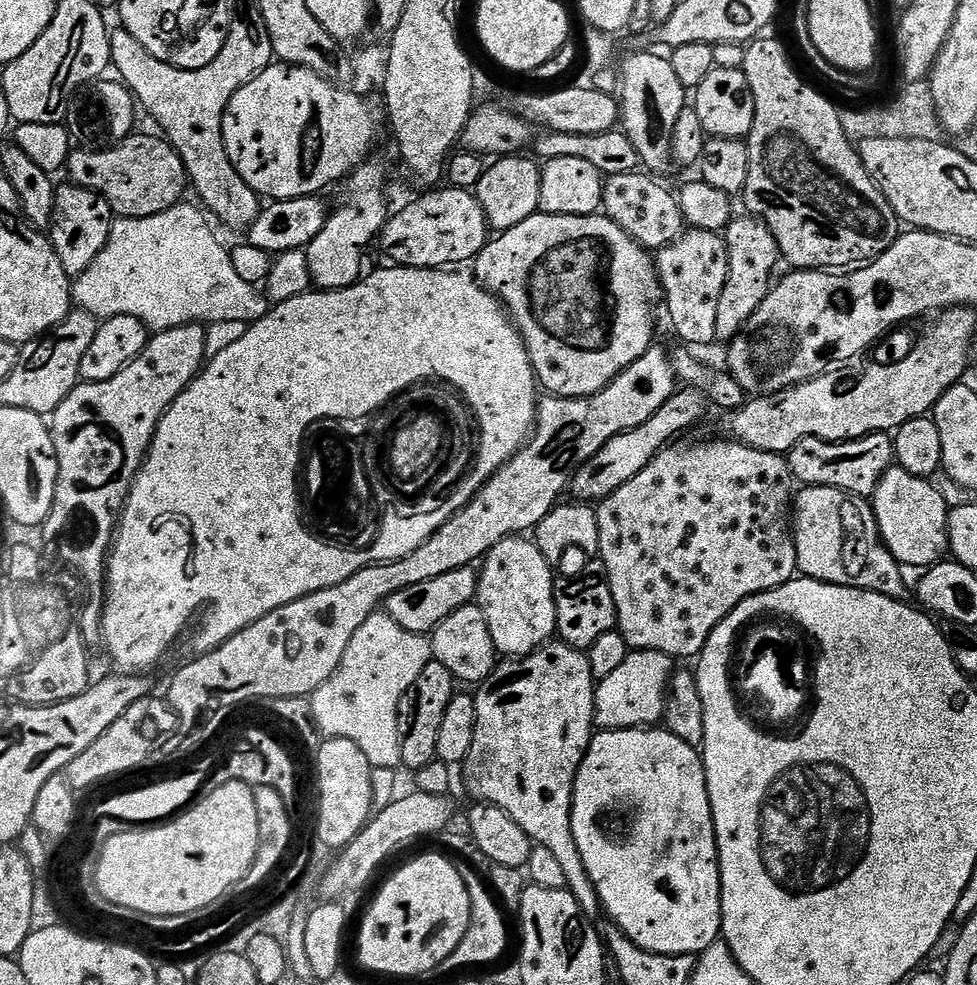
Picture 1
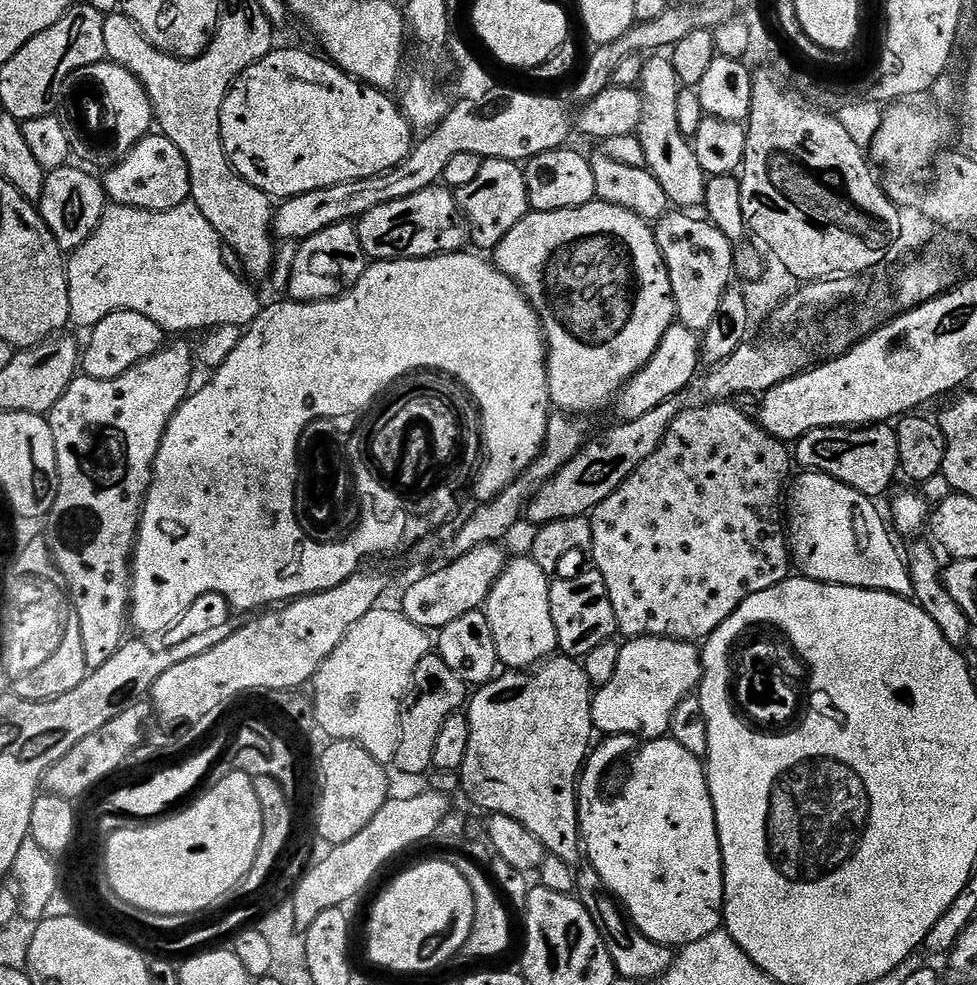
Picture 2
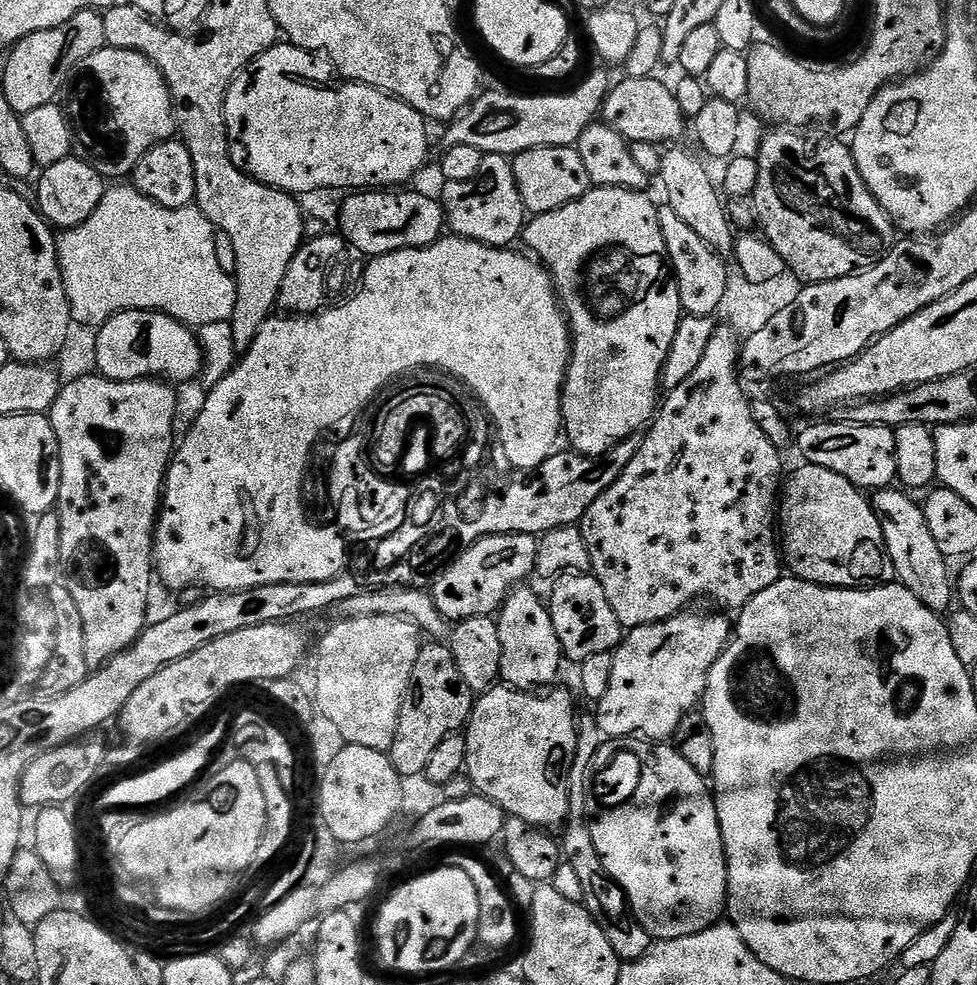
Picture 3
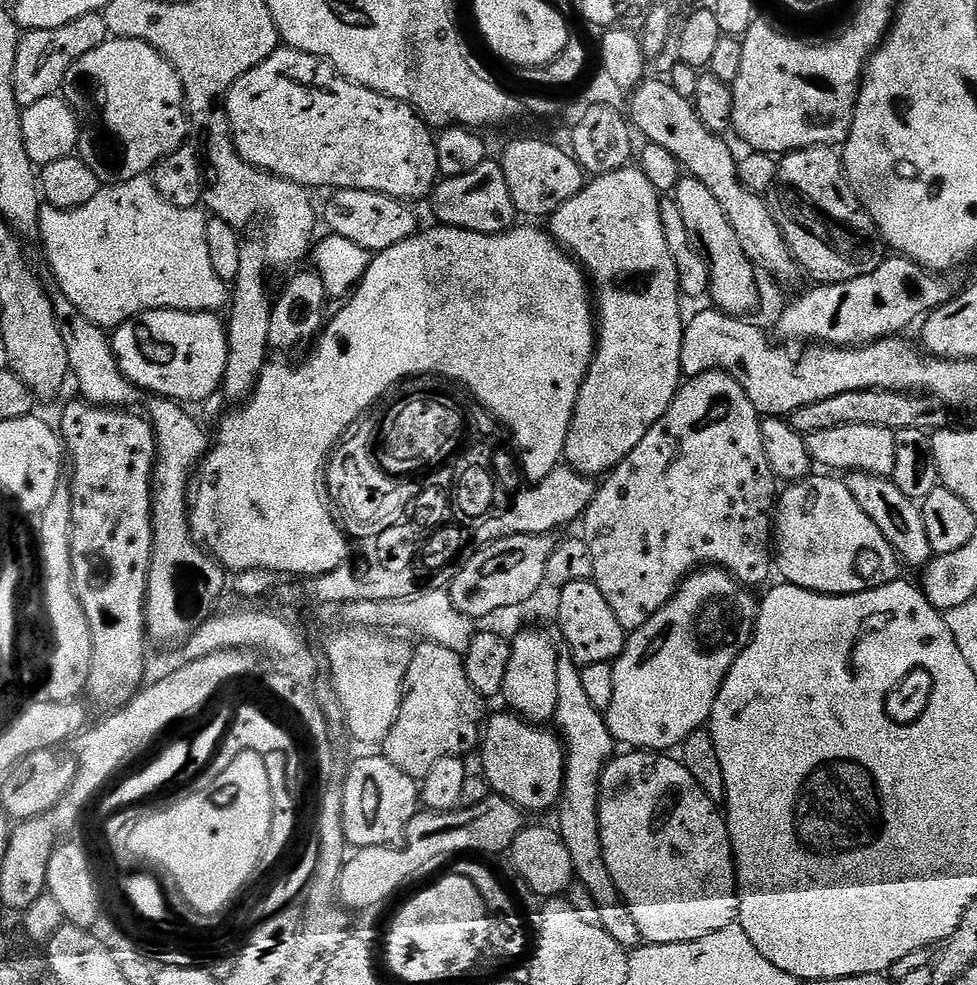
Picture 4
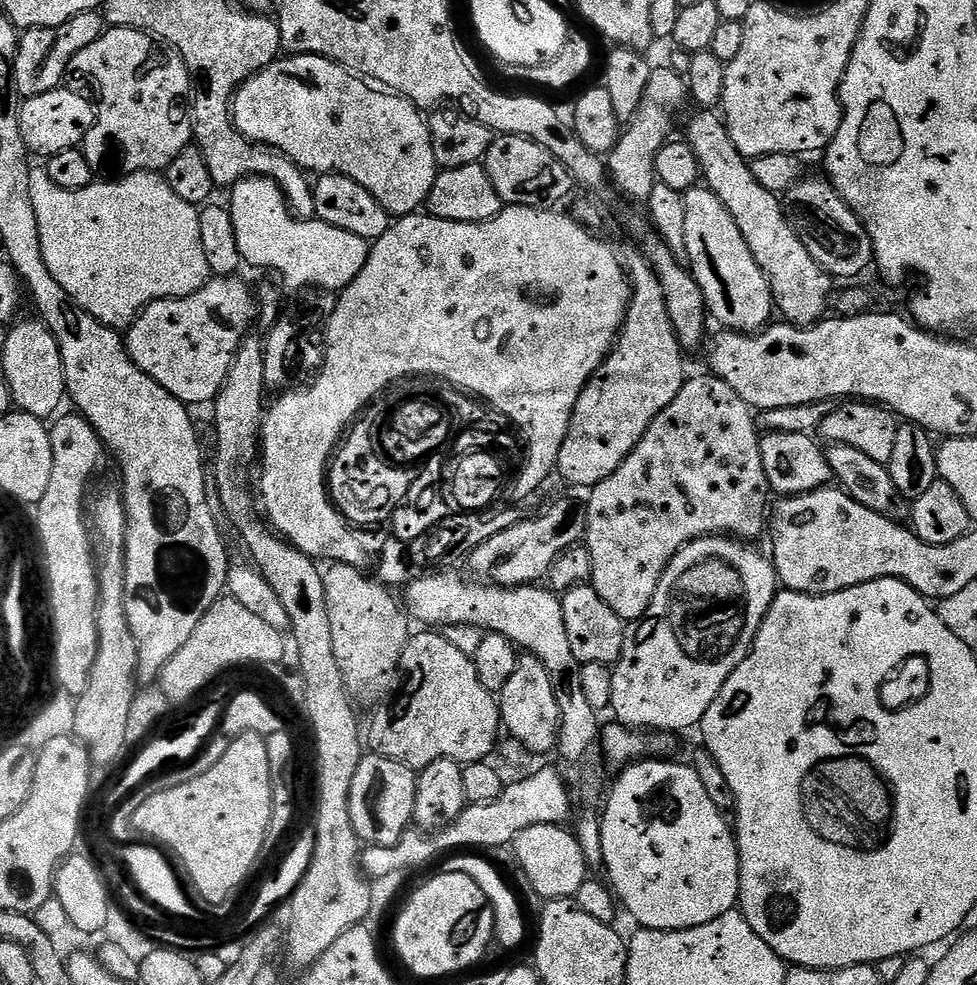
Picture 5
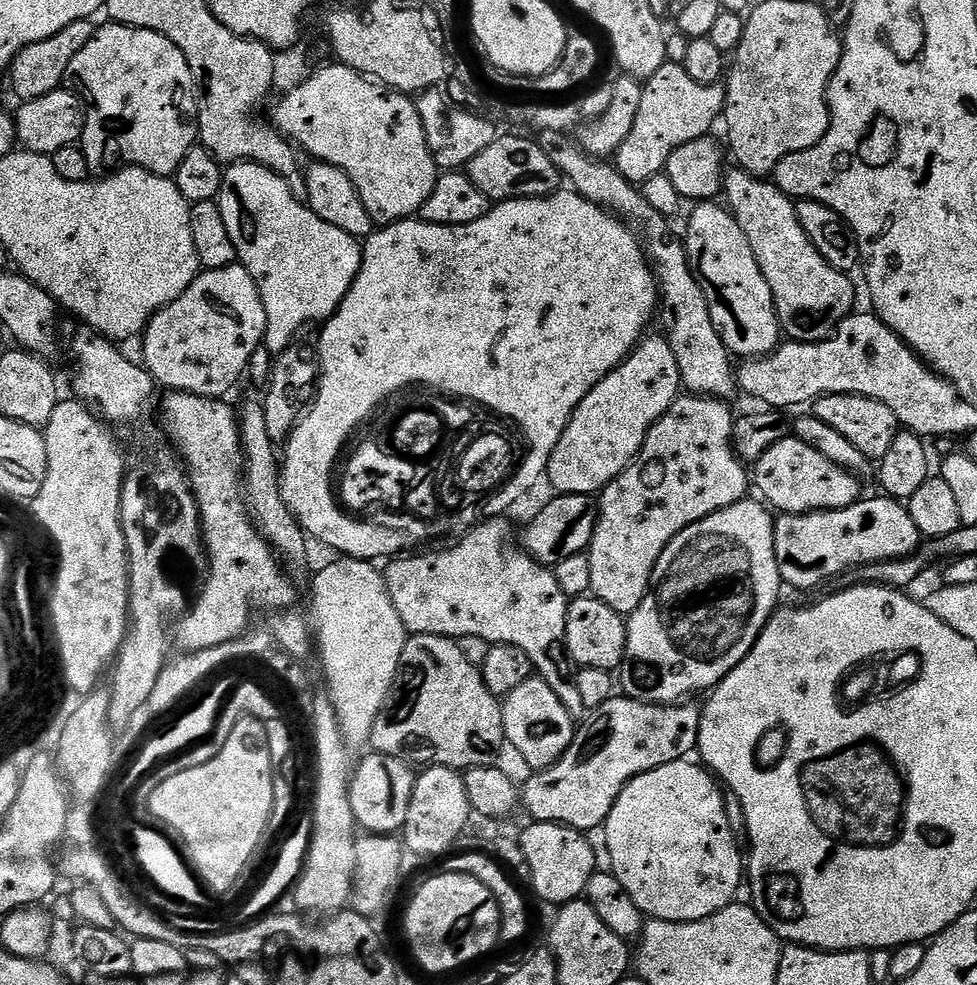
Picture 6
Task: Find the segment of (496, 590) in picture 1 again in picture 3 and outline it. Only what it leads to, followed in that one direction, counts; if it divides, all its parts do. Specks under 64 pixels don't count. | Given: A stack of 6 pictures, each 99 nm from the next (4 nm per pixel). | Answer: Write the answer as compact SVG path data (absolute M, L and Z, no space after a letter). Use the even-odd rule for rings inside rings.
M528 586L517 587L504 601L504 607L498 613L498 634L502 642L500 680L507 687L544 690L557 683L556 671L562 665L558 634L554 634L547 603L539 600Z

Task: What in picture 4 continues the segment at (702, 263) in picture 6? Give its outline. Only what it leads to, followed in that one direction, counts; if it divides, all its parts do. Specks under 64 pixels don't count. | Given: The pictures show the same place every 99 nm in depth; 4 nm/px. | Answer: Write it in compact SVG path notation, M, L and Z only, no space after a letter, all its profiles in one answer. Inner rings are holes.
M691 178L681 179L674 189L674 199L682 214L682 222L686 222L686 230L704 257L710 270L711 303L719 311L729 314L748 314L760 296L760 288L756 285L757 269L752 259L742 250L742 242L738 242L738 234L734 234L734 226L730 226L730 218L722 206L718 206L718 198L702 186L702 182Z

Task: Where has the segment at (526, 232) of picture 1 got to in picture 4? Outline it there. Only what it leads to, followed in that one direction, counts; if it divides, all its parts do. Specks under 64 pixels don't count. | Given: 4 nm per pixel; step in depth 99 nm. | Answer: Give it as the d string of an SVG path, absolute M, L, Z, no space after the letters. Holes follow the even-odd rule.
M625 166L612 172L593 175L585 183L584 189L578 194L574 194L574 198L567 200L550 217L552 239L584 269L591 287L594 289L594 312L598 317L596 351L592 358L592 365L588 367L584 384L580 387L580 393L576 399L576 408L572 411L572 421L566 438L566 446L564 447L564 460L567 467L573 468L575 472L581 472L583 476L599 477L615 468L620 461L625 460L630 454L630 450L634 450L634 446L638 446L638 442L642 442L642 438L648 432L648 427L652 425L653 420L662 418L662 414L672 405L672 399L676 397L677 392L682 387L680 355L682 354L682 338L684 337L686 316L680 313L682 293L680 279L678 278L678 266L674 262L674 254L670 254L670 246L666 242L666 234L662 230L661 199L661 193L657 192L656 187L650 182L650 178L646 178L646 174L640 167Z

